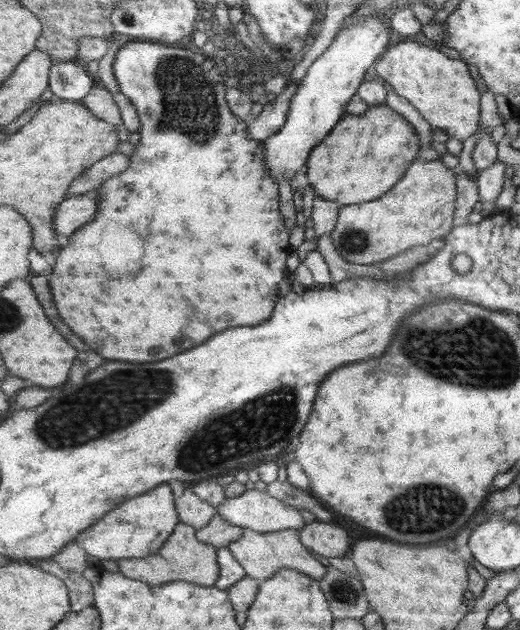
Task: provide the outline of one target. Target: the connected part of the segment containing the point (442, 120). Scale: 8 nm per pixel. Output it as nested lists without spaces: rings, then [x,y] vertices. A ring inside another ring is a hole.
[[[400,41],[386,49],[374,63],[379,81],[389,83],[395,95],[405,99],[431,128],[441,129],[448,138],[465,142],[476,133],[480,93],[469,76],[467,64],[413,41]]]

